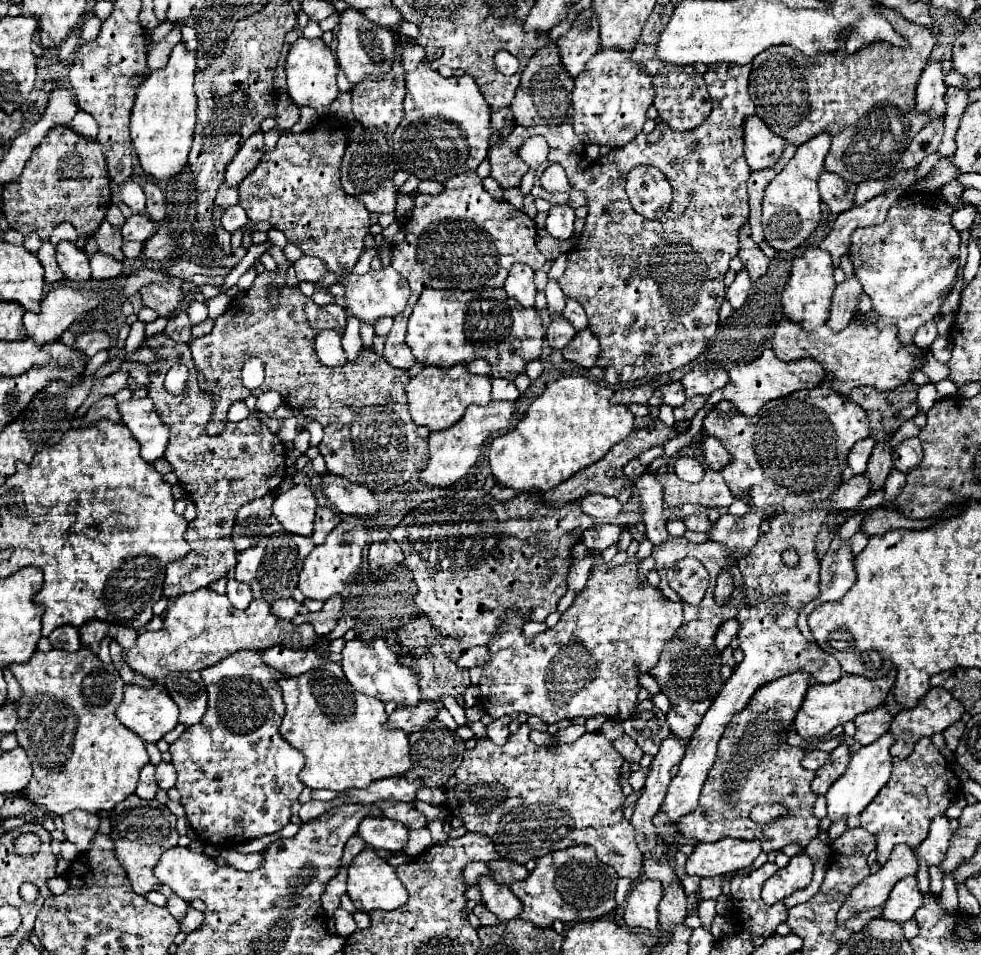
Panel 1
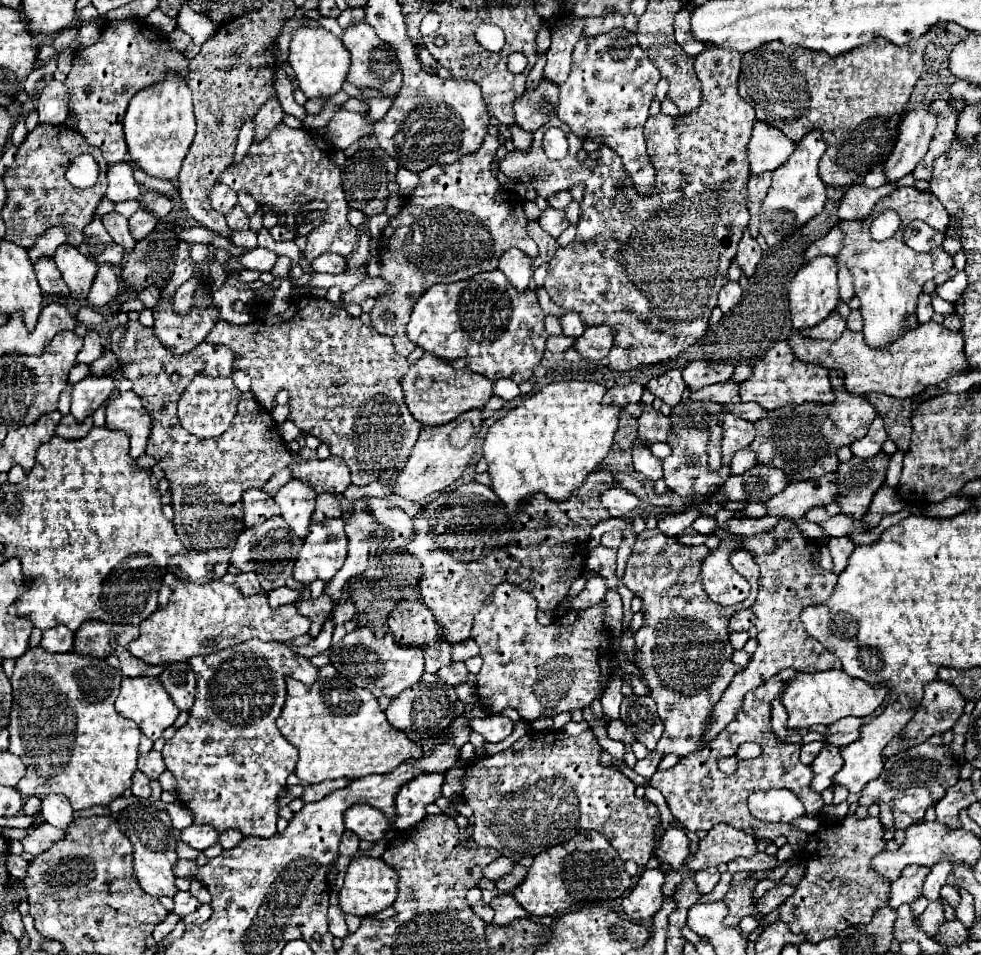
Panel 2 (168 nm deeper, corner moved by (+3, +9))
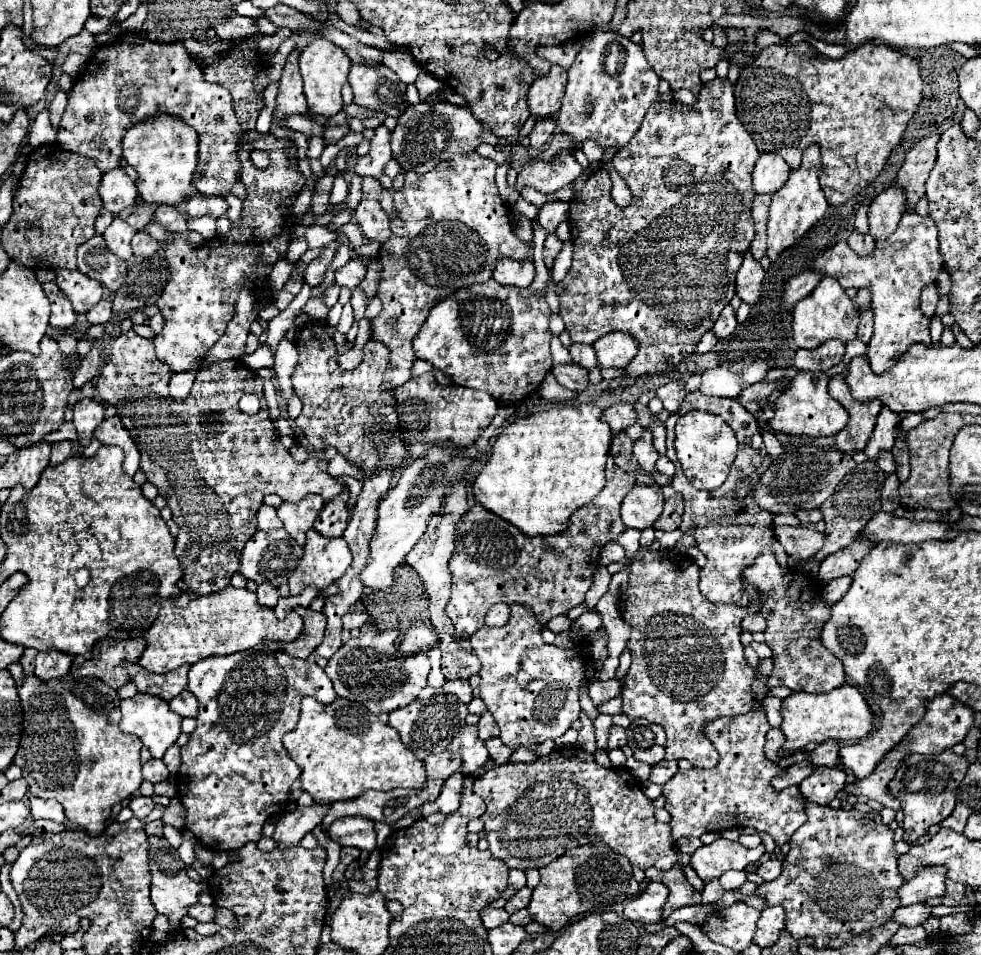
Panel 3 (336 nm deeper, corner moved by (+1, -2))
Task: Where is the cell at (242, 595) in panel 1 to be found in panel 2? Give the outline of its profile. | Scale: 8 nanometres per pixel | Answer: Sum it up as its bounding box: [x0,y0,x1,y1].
[234,574,262,594]

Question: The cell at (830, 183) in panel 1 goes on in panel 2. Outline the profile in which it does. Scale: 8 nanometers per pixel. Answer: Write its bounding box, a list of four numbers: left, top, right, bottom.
[838,184,894,220]

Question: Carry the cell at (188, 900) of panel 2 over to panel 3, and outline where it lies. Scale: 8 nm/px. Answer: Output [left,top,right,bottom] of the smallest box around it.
[188,905,216,921]

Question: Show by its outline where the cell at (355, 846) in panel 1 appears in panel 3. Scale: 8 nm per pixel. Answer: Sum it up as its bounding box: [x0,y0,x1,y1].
[340,847,362,865]

